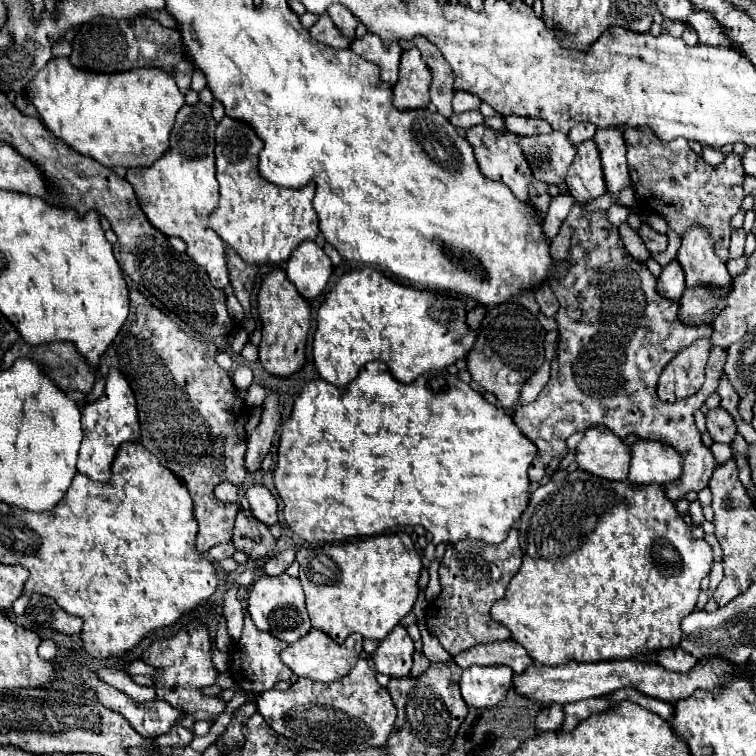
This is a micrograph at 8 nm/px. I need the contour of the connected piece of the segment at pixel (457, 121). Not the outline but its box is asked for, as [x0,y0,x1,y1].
[450,112,484,130]

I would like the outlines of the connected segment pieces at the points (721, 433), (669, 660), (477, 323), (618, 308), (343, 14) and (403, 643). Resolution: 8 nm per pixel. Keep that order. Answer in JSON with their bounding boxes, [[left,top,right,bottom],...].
[[706,408,736,444],[657,649,697,672],[467,306,487,331],[512,204,726,500],[328,4,358,36],[372,626,414,678]]

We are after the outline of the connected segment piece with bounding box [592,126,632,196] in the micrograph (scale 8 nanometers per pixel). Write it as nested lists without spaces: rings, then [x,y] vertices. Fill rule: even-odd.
[[[598,128],[596,136],[592,138],[598,146],[606,192],[610,196],[618,196],[624,188],[632,188],[632,180],[628,176],[626,166],[626,148],[624,138],[620,136],[620,128]]]

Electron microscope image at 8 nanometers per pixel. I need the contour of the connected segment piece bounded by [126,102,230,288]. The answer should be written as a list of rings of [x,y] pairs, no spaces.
[[[202,102],[182,106],[170,134],[170,148],[150,168],[130,168],[126,180],[132,184],[138,202],[154,228],[166,236],[180,236],[186,242],[186,254],[202,266],[214,288],[224,288],[228,280],[226,246],[206,226],[219,201],[219,184],[214,168],[214,130],[212,110]]]

